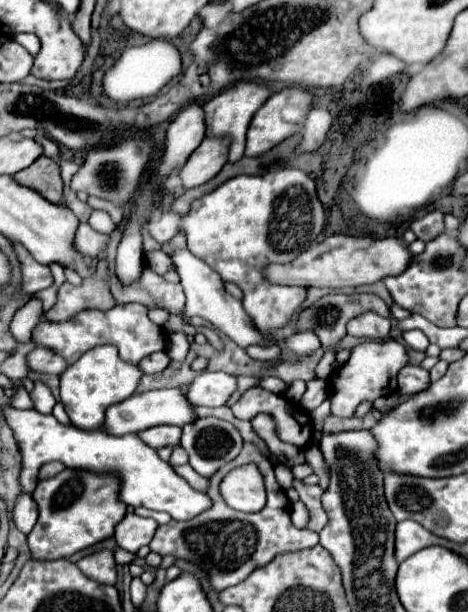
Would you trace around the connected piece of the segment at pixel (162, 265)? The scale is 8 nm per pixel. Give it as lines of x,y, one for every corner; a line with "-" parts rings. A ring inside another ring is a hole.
157,250
157,252
147,252
145,254
145,258
147,258
147,266
153,270
153,272
157,272
157,274
165,274
165,272
169,272
171,270
171,258
163,252
163,250

